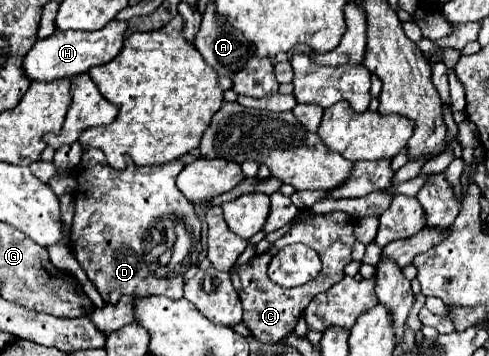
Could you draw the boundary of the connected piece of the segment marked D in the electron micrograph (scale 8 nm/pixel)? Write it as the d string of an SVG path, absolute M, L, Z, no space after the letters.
M85 147L81 155L81 163L69 171L69 175L77 181L77 189L73 191L75 215L73 215L73 225L71 225L71 249L81 269L87 273L89 281L97 287L105 303L117 303L119 297L123 295L135 295L135 297L165 295L169 299L181 299L183 297L183 277L181 275L165 277L165 279L155 277L149 265L145 263L145 253L147 253L149 227L153 227L153 223L161 219L174 219L192 226L190 235L194 241L200 242L202 222L197 219L193 203L187 197L183 197L183 193L175 185L175 179L183 171L185 163L181 159L175 159L167 165L149 165L149 167L137 167L129 163L127 169L117 171L117 169L111 169L107 161L91 161L89 165L83 167L83 157L103 157L103 153L95 147Z

